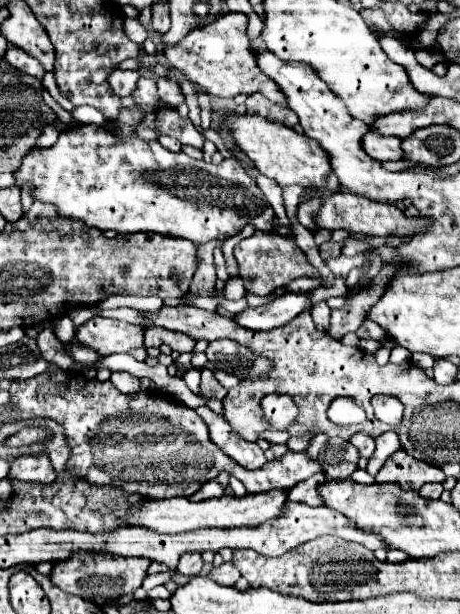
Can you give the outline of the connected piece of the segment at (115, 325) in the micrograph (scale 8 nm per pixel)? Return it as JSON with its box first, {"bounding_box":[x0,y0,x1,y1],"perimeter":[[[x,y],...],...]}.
{"bounding_box":[75,317,147,361],"perimeter":[[[93,317],[75,331],[75,339],[83,347],[89,347],[103,357],[113,353],[127,353],[137,361],[145,361],[147,357],[147,349],[143,345],[143,327],[125,321]]]}

